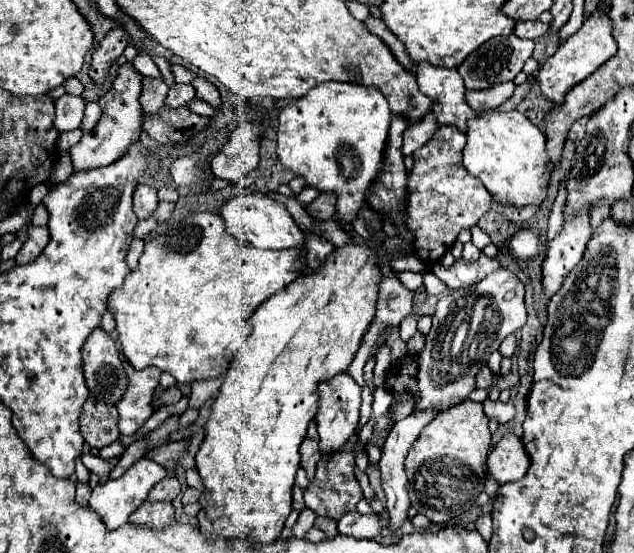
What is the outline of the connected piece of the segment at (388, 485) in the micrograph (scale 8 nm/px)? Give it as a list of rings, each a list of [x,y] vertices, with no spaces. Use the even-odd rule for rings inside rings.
[[[410,413],[406,419],[394,423],[384,447],[382,447],[382,457],[380,457],[380,473],[382,473],[382,489],[386,493],[386,509],[390,513],[390,529],[398,529],[408,517],[406,517],[406,509],[410,507],[408,501],[408,479],[404,473],[404,457],[408,453],[408,449],[412,447],[412,443],[418,439],[420,431],[424,429],[424,425],[428,425],[428,421],[432,421],[438,413]]]

